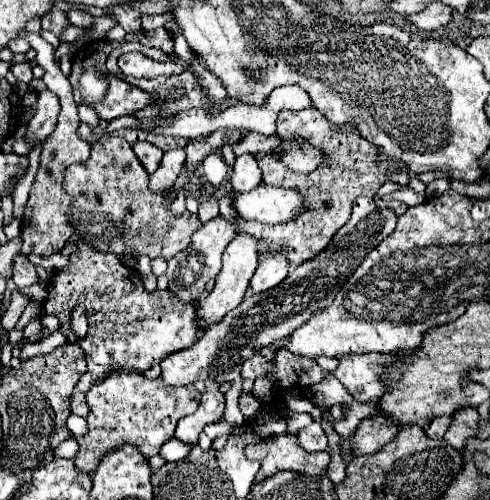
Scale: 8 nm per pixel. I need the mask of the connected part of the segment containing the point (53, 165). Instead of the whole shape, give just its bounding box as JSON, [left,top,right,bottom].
[20,33,90,257]

